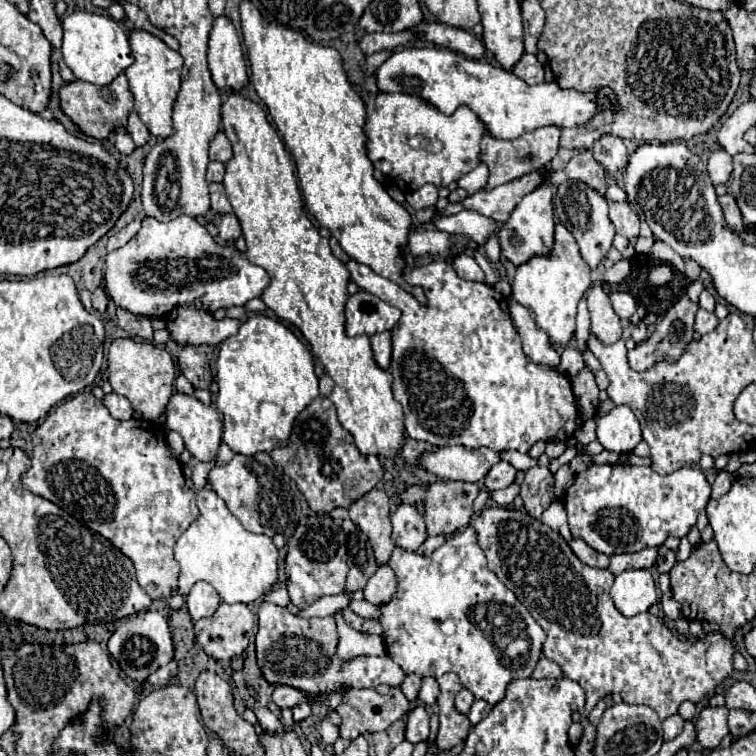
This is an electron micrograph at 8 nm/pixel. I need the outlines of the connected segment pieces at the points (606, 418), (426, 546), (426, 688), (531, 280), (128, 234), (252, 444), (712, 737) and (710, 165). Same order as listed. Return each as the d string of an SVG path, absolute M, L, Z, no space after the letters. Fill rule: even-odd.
M615 406L607 414L593 416L597 424L597 440L605 450L627 454L641 442L639 420L629 406Z
M439 534L439 536L429 536L429 538L421 544L421 548L419 548L417 552L419 552L419 554L431 554L431 552L433 552L435 548L439 548L443 542L445 542L445 536L441 536L441 534Z
M423 678L421 690L419 690L419 698L427 704L433 706L437 702L437 694L439 694L439 684L435 678Z
M557 222L555 226L553 250L543 256L533 256L531 260L527 260L517 268L513 282L513 298L533 314L537 326L549 334L551 344L565 346L571 340L575 332L577 302L591 286L589 272L591 270L581 258L575 238L561 222Z
M133 220L131 224L127 224L119 234L115 234L115 236L111 236L109 238L109 244L107 244L107 250L111 252L111 250L117 250L117 248L121 248L121 246L125 246L137 232L139 232L139 228L141 228L141 222L139 220Z
M265 314L251 316L241 324L235 336L229 336L225 342L221 342L216 371L219 389L215 402L219 412L223 412L223 442L237 454L271 452L285 446L297 414L319 396L319 378L315 376L311 352L287 326Z
M723 706L723 708L703 708L697 722L695 722L695 728L697 728L697 742L705 748L705 750L715 750L719 748L721 740L729 734L729 728L727 728L727 714L729 710Z
M717 150L711 152L705 158L707 170L709 170L709 178L713 184L727 184L729 176L731 176L731 156L725 150Z

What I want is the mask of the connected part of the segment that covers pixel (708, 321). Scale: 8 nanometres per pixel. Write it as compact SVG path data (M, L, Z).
M703 308L697 310L695 330L697 330L699 334L709 334L709 332L713 332L713 330L717 328L717 324L719 324L719 320L717 320L717 316L715 316L713 312L707 312L707 310L703 310Z

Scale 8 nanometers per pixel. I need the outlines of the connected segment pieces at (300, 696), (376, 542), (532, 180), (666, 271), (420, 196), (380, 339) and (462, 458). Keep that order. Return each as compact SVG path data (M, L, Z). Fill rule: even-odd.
M277 684L271 698L279 708L293 708L301 702L307 702L307 696L301 690L297 690L293 686L285 686L285 684Z
M373 488L369 494L359 498L349 508L349 518L369 536L375 560L379 566L387 564L391 558L393 546L393 526L389 520L389 500L383 490Z
M529 172L521 178L501 184L493 190L481 190L473 196L467 196L463 200L463 206L467 210L475 210L487 218L493 218L499 224L505 224L509 220L511 212L515 210L515 206L521 202L521 198L525 194L529 194L531 190L535 190L541 180L543 178L539 172Z
M661 264L661 266L653 266L649 270L649 284L653 286L663 286L673 278L673 268L669 264Z
M425 184L423 188L407 194L407 202L413 210L423 210L423 208L435 206L437 204L437 186Z
M391 332L373 334L371 336L371 348L373 348L375 362L381 368L389 368L389 362L391 362Z
M441 446L429 452L421 460L421 468L439 476L441 480L481 482L485 474L501 460L501 456L489 448L469 450L463 446Z

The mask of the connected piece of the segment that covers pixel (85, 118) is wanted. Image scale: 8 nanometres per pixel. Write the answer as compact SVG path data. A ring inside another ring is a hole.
M119 74L111 84L109 90L115 94L115 102L107 102L101 96L101 88L93 86L89 82L81 82L75 80L71 84L65 84L59 90L59 98L61 98L61 108L63 112L87 134L93 138L107 138L115 126L125 126L127 124L127 116L133 110L133 94L129 90L129 80L125 74Z

